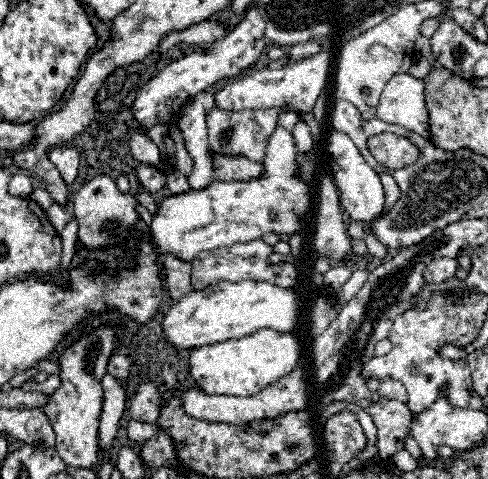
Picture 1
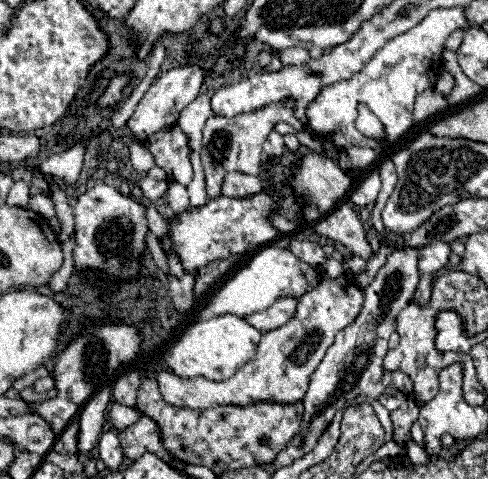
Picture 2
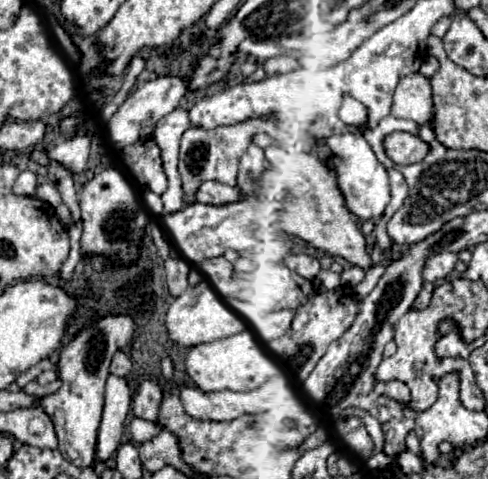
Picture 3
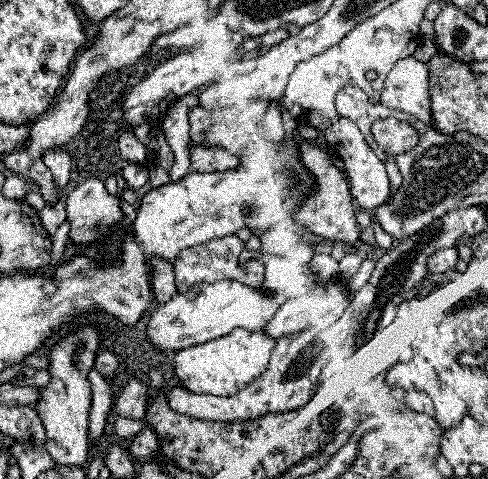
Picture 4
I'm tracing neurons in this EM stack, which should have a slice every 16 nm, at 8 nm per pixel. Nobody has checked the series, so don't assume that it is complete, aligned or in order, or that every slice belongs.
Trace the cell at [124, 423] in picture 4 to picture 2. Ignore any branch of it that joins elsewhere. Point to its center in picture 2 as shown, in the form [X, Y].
[122, 417]

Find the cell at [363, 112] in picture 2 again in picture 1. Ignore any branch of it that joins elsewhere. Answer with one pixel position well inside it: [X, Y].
[443, 187]

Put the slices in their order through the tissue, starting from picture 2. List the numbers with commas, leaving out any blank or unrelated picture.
2, 3, 1, 4

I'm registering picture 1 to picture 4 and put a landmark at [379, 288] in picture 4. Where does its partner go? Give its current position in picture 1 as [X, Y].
[370, 300]

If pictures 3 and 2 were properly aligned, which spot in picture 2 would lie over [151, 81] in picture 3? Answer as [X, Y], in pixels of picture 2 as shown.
[173, 69]

